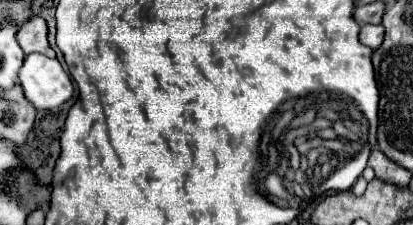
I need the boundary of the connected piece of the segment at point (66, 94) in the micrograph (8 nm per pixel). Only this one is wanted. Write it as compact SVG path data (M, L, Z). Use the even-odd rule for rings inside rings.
M41 53L25 57L19 81L35 109L55 109L73 95L73 83L63 65Z

